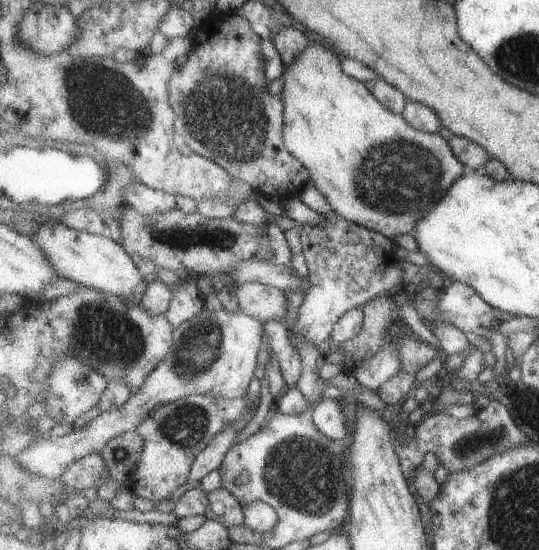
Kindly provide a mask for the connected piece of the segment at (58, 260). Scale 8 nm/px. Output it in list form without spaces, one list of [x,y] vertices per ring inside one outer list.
[[[39,218],[37,221],[36,229],[28,236],[40,246],[48,264],[60,277],[129,299],[136,292],[143,292],[149,284],[150,281],[146,280],[135,260],[117,240],[112,240],[106,234],[97,235],[64,226],[60,222],[52,224]]]

